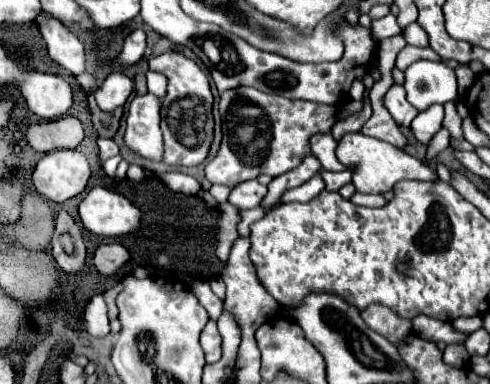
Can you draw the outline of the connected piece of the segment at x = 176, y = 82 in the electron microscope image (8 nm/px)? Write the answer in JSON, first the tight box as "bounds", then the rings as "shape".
{"bounds":[148,52,214,166],"shape":[[[168,52],[148,58],[148,69],[163,73],[168,79],[166,98],[162,102],[162,136],[164,136],[164,162],[168,166],[198,166],[206,160],[212,138],[214,118],[210,84],[206,74],[194,60],[179,52]]]}

